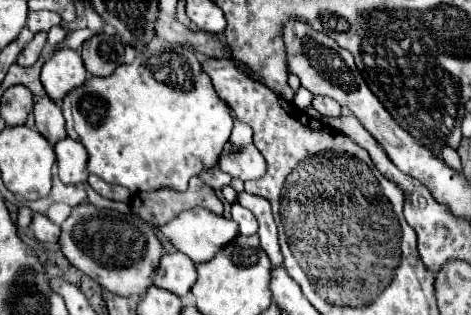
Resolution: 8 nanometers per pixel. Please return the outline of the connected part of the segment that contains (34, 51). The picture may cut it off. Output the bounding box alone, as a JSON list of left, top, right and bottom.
[17,34,47,66]

